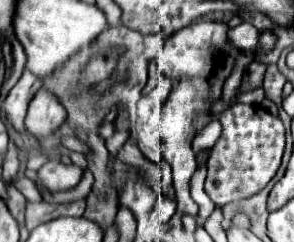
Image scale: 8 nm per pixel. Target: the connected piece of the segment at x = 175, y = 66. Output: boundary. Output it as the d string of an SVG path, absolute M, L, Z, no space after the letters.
M197 21L165 39L161 53L157 53L159 71L173 79L175 85L161 107L161 153L173 167L173 187L177 195L177 215L197 215L199 205L189 195L189 181L197 169L197 161L191 149L191 131L197 117L211 113L211 105L223 95L223 85L235 69L241 49L233 47L229 37L229 25L225 21Z

